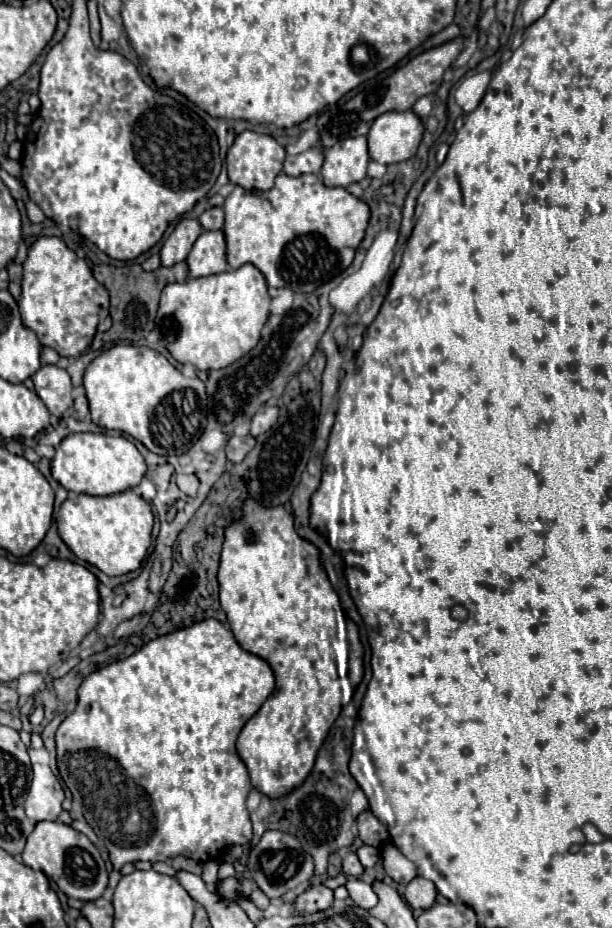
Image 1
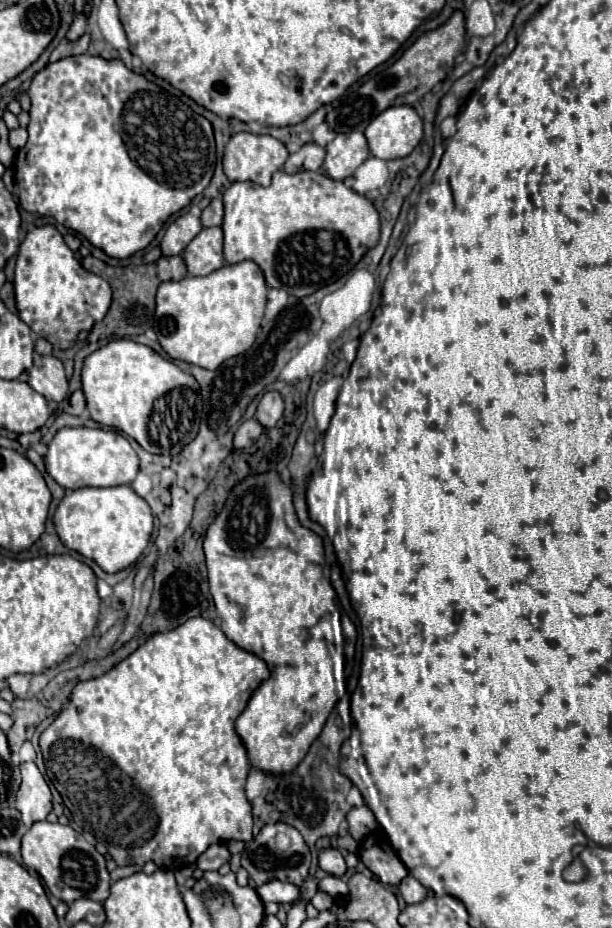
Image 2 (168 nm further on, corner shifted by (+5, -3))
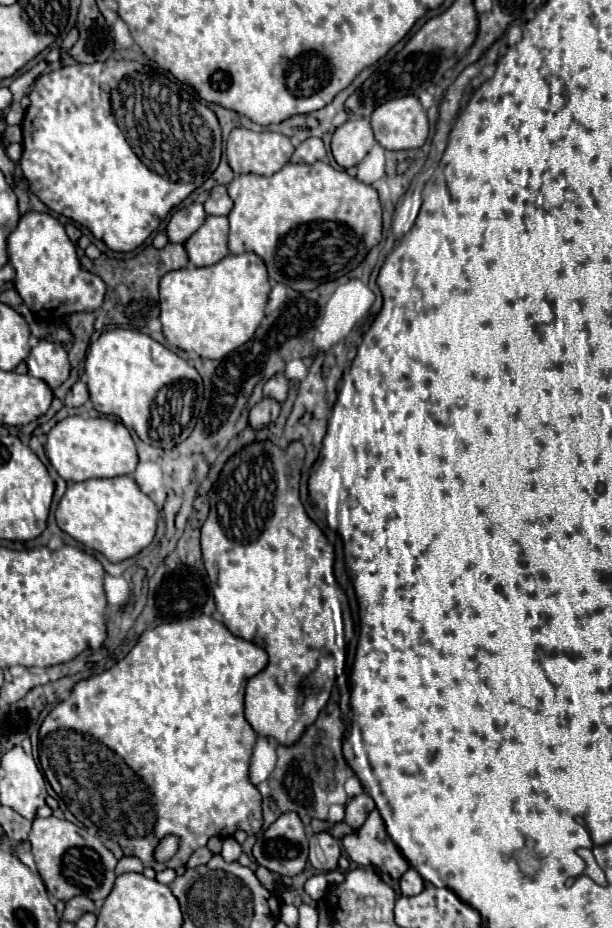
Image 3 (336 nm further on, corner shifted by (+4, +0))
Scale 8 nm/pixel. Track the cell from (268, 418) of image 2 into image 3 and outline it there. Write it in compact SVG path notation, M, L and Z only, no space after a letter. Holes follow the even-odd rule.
M279 372L279 374L275 374L271 380L267 380L265 382L265 386L263 386L263 396L269 396L269 398L275 398L275 400L279 400L279 402L285 402L285 398L287 398L287 378L285 378L285 374L283 372Z

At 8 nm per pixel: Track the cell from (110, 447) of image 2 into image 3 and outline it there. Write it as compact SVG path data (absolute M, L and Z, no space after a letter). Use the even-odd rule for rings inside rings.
M67 416L57 422L47 434L45 454L61 478L83 482L89 478L115 478L123 474L133 474L137 466L137 450L129 430L115 418L97 416Z

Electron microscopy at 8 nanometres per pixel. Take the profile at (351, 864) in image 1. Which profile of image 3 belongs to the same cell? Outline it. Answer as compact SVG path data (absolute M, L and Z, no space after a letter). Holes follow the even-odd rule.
M319 832L309 838L309 862L313 868L321 872L337 870L339 856L341 856L339 840L335 840L329 832Z

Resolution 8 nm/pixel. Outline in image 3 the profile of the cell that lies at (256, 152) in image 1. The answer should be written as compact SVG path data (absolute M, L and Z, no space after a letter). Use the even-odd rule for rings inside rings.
M235 128L229 134L225 152L235 174L251 172L259 176L273 176L289 162L293 144L279 132L253 132L247 128Z

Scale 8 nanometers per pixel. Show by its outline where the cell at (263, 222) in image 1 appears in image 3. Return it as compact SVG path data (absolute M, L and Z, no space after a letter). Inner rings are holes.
M289 162L269 178L239 174L227 190L233 200L229 252L255 252L267 264L271 280L297 292L339 280L381 242L383 226L377 190L327 162Z

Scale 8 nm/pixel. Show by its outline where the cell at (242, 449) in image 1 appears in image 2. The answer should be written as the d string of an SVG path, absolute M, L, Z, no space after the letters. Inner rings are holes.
M256 419L244 421L244 423L238 427L236 435L234 435L234 449L240 451L240 449L252 447L252 445L258 441L258 437L262 435L262 431L264 431L264 427L262 427Z

